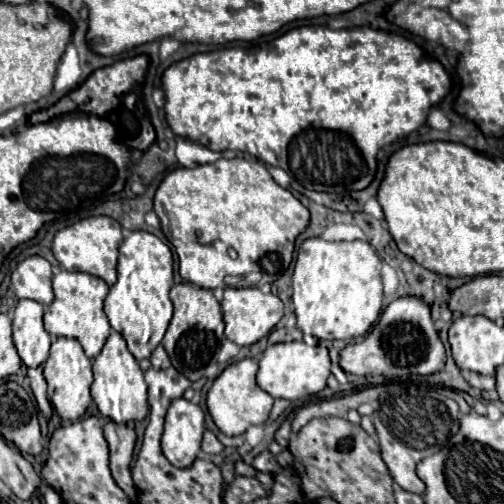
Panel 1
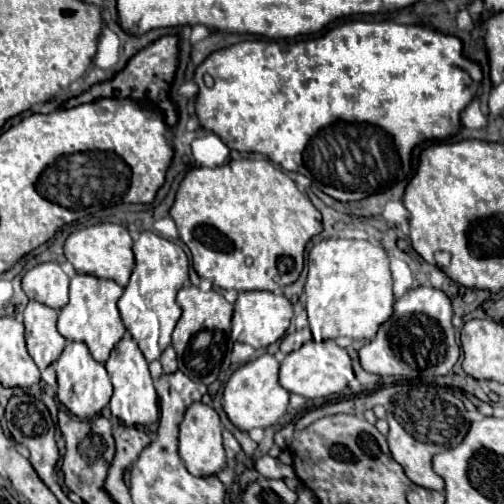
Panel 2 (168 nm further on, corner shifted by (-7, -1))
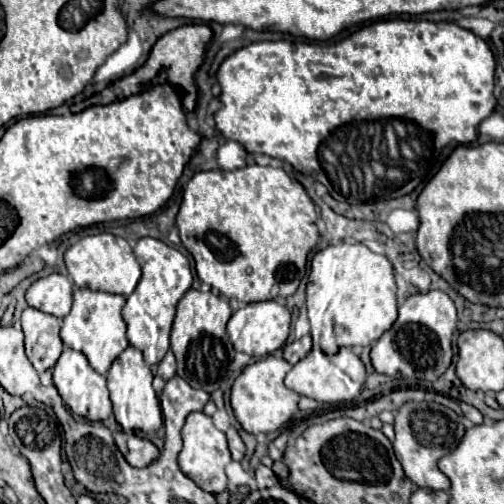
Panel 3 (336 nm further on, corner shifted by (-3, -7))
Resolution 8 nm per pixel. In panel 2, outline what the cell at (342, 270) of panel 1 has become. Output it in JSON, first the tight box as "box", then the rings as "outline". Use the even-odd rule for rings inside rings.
{"box":[305,239,393,341],"outline":[[[325,239],[313,245],[309,251],[309,275],[305,283],[305,305],[309,315],[309,325],[315,341],[349,337],[371,341],[379,329],[393,315],[393,279],[389,271],[389,257],[381,245],[371,241],[355,239]]]}

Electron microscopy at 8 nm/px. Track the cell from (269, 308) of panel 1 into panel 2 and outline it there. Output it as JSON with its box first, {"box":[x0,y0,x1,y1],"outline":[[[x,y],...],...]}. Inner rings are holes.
{"box":[231,291,293,349],"outline":[[[243,291],[235,301],[231,337],[255,349],[265,349],[285,335],[285,331],[289,329],[291,317],[293,317],[293,305],[285,295],[271,293],[271,291]]]}

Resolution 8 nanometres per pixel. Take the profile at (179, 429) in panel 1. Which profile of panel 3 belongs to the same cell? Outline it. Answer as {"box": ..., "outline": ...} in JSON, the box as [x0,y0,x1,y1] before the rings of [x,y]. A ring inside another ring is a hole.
{"box":[179,411,231,495],"outline":[[[195,411],[191,415],[187,415],[187,421],[181,429],[183,435],[183,449],[179,453],[179,467],[181,471],[195,481],[201,489],[217,495],[227,487],[227,475],[225,475],[225,465],[231,461],[229,449],[227,449],[227,439],[225,433],[219,431],[213,425],[213,419],[207,417],[201,411]]]}

